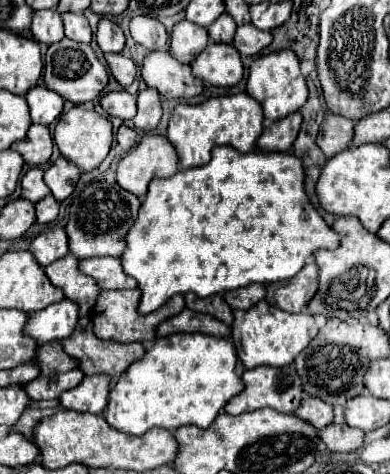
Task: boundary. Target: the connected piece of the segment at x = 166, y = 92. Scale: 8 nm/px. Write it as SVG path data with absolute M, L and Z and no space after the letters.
M167 49L153 51L145 57L141 77L147 87L159 91L163 99L191 99L203 91L203 81L199 81L189 65L179 63Z

